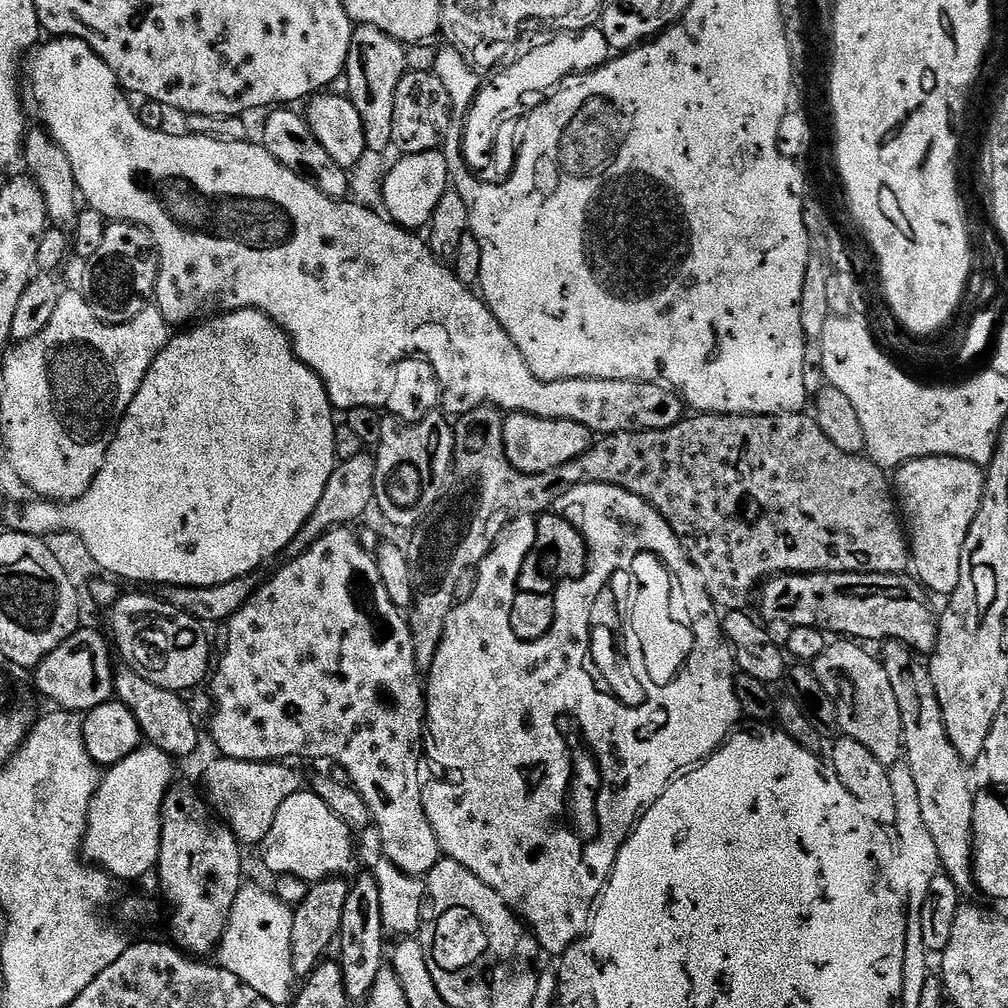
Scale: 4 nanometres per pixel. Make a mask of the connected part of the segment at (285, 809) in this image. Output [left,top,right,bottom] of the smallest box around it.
[260,790,352,884]

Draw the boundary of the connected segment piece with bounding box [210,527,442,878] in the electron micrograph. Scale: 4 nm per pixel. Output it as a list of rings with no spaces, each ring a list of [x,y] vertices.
[[[347,527],[343,528],[333,528],[331,532],[325,533],[324,536],[318,538],[316,542],[314,542],[311,546],[305,550],[300,556],[293,556],[287,562],[289,564],[284,564],[280,569],[277,570],[276,573],[273,574],[269,580],[265,579],[263,583],[261,583],[260,587],[256,589],[255,592],[252,593],[252,596],[242,605],[241,608],[226,621],[226,628],[228,628],[228,637],[224,640],[224,657],[221,658],[220,661],[215,661],[214,671],[210,676],[210,684],[212,680],[212,704],[216,709],[212,712],[212,740],[216,743],[216,748],[221,757],[227,758],[229,760],[258,760],[261,762],[288,762],[291,761],[291,756],[301,756],[304,760],[333,760],[334,763],[337,764],[338,767],[341,768],[342,771],[345,772],[343,775],[347,777],[350,781],[353,788],[356,789],[357,794],[360,795],[364,800],[365,807],[368,808],[368,815],[370,817],[371,823],[374,825],[376,823],[376,836],[380,839],[380,848],[384,851],[383,859],[387,861],[389,864],[393,864],[398,871],[404,872],[406,875],[415,877],[415,878],[424,878],[427,877],[428,871],[434,867],[436,861],[441,859],[442,853],[440,850],[440,845],[436,843],[436,836],[432,833],[432,828],[426,823],[424,818],[424,813],[417,801],[414,799],[414,792],[411,792],[408,789],[408,759],[412,756],[412,743],[416,740],[416,735],[421,735],[422,732],[422,709],[425,707],[426,700],[425,697],[421,694],[420,697],[420,684],[418,681],[412,677],[412,668],[408,665],[408,656],[404,653],[406,648],[406,643],[402,640],[394,639],[394,636],[399,634],[401,629],[398,627],[398,624],[395,624],[394,621],[391,620],[388,616],[383,616],[380,613],[380,608],[376,605],[376,600],[372,597],[372,584],[368,581],[368,572],[373,571],[374,568],[374,560],[370,555],[367,556],[364,553],[364,548],[359,544],[358,541],[354,540],[351,536],[349,529]]]

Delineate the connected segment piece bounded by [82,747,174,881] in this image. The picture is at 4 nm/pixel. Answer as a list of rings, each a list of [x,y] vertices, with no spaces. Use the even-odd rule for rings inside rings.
[[[149,747],[147,751],[148,756],[133,754],[122,762],[111,765],[110,772],[116,776],[108,776],[105,780],[103,777],[88,801],[86,820],[90,827],[82,840],[83,855],[117,881],[136,880],[148,871],[153,871],[160,853],[157,829],[148,825],[147,806],[128,805],[128,787],[132,784],[128,776],[164,776],[168,767],[174,764],[173,757],[167,756],[160,748]]]

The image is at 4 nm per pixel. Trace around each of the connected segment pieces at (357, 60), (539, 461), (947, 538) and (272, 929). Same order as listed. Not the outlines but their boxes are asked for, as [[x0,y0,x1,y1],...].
[[346,27,408,153],[502,412,594,475],[894,456,984,598],[216,884,293,1006]]

